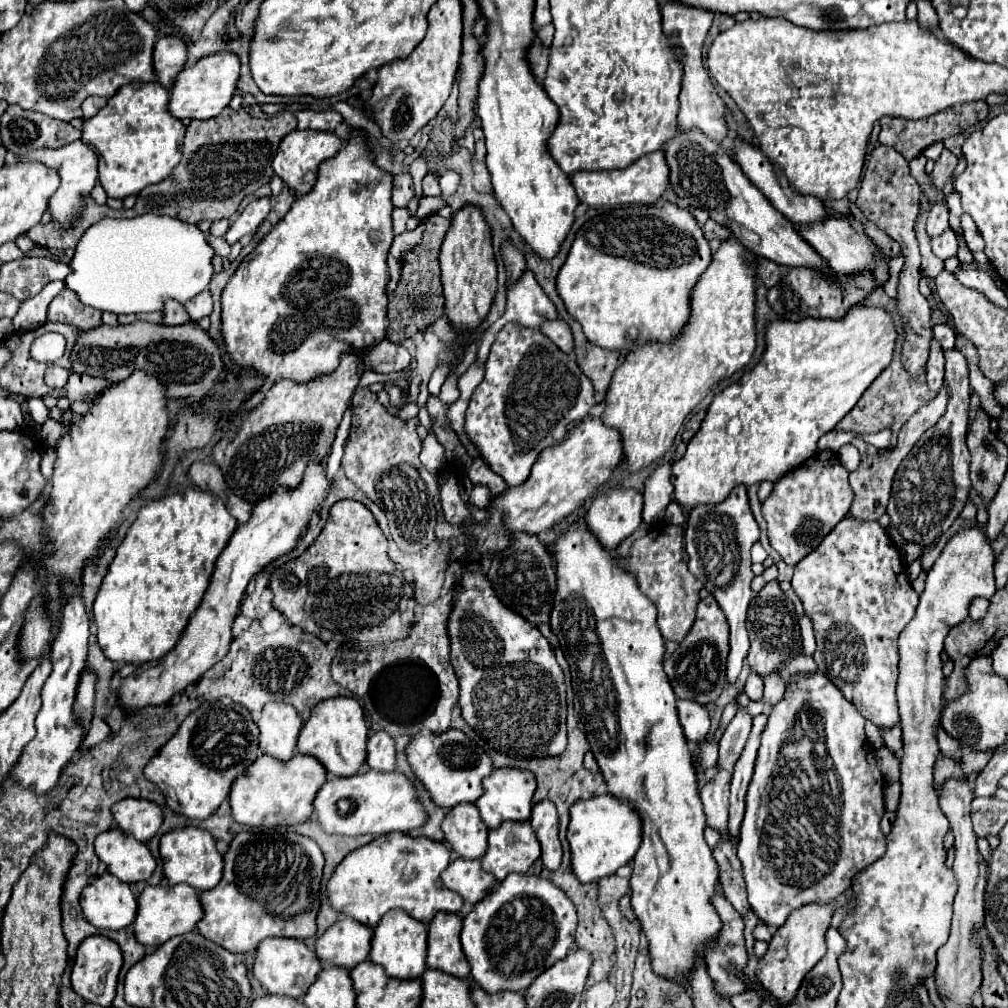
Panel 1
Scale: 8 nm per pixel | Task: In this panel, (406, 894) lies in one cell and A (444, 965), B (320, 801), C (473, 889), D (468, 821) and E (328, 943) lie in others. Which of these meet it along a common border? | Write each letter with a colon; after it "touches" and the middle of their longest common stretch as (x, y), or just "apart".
A: touches (442, 911)
B: touches (394, 831)
C: touches (448, 887)
D: touches (447, 846)
E: touches (357, 921)

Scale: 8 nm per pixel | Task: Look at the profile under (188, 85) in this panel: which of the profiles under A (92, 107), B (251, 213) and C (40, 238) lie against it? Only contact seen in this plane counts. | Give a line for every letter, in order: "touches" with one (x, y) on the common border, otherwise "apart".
A: apart
B: apart
C: touches (212, 117)

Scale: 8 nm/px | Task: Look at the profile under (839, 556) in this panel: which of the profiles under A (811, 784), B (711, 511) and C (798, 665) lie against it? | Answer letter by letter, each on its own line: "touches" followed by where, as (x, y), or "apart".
A: touches (842, 693)
B: apart
C: touches (815, 662)

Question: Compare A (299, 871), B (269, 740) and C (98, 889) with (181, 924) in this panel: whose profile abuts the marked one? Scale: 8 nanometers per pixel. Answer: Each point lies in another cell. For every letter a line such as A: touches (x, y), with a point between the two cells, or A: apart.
A: touches (202, 910)
B: apart
C: touches (135, 912)

